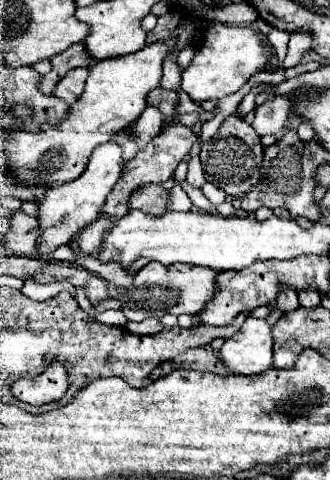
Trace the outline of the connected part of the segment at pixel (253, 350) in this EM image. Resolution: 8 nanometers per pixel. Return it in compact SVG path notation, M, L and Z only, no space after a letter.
M249 316L243 326L225 340L219 350L219 362L229 374L253 376L271 368L273 336L271 326L263 318Z

